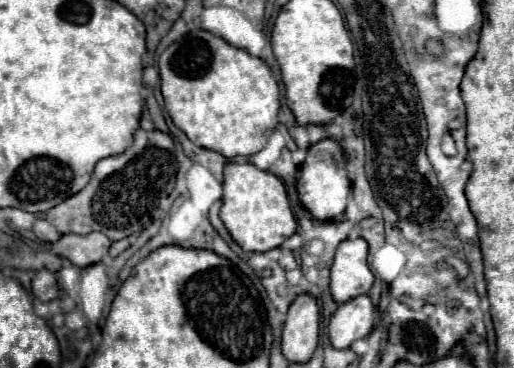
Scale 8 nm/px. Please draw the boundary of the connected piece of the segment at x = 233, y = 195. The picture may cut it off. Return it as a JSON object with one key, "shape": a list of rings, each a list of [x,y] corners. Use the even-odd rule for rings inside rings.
{"shape":[[[228,163],[224,167],[224,197],[220,219],[244,251],[270,251],[280,247],[296,231],[286,189],[280,177],[252,163]]]}

